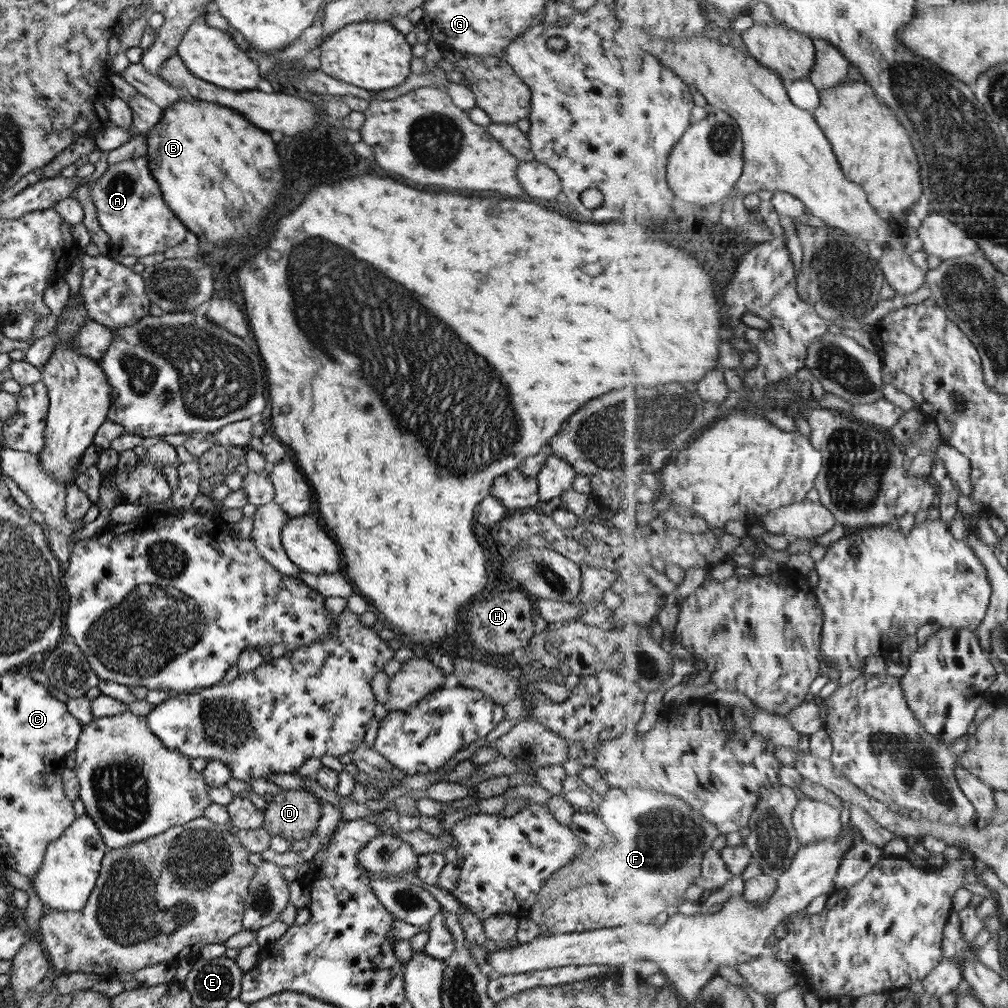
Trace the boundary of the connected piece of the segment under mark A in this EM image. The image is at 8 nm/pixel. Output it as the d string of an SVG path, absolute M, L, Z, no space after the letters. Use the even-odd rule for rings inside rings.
M146 155L109 165L101 177L89 185L96 219L109 238L111 252L121 256L147 256L163 252L185 238L187 227L162 199L148 169Z

